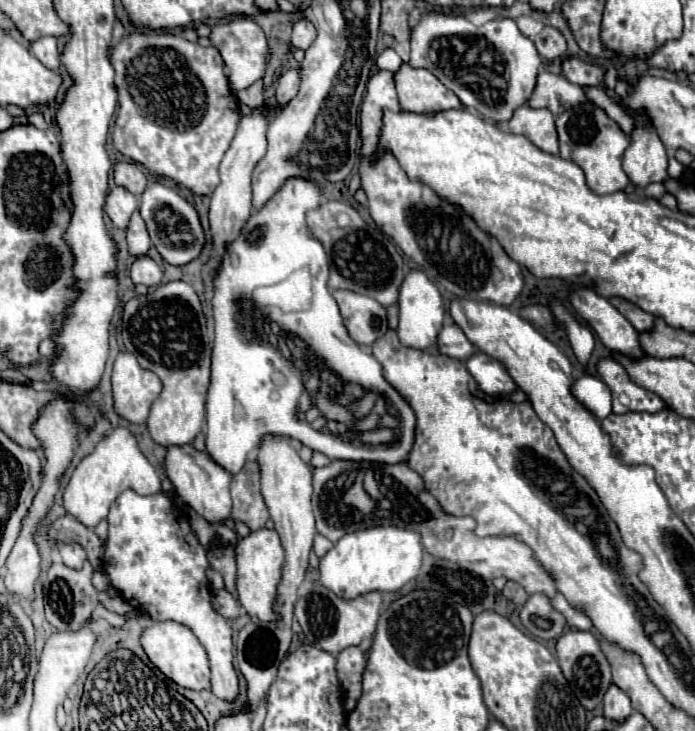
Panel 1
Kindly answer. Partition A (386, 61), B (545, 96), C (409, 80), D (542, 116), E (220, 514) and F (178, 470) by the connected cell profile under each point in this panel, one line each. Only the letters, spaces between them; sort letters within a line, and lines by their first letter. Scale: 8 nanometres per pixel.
A
B
C
D
E F

